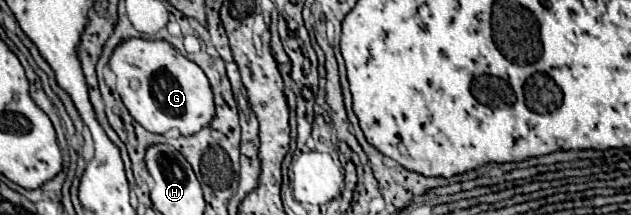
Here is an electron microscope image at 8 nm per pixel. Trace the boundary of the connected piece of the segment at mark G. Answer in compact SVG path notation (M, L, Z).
M141 37L123 39L109 57L109 69L117 77L117 93L121 95L121 101L125 103L127 111L137 123L141 123L151 133L165 133L167 129L177 127L181 135L193 135L199 129L207 127L215 115L213 93L211 93L211 85L205 73L201 71L199 65L195 65L193 61L177 53L167 41L155 41L155 39L149 41Z

